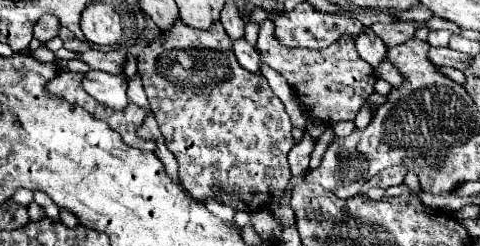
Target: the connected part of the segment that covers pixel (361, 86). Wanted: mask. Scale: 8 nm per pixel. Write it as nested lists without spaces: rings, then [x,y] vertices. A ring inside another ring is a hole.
[[[267,19],[261,23],[257,49],[261,53],[261,63],[269,65],[285,77],[299,103],[307,107],[305,111],[309,113],[309,117],[319,119],[327,125],[353,121],[363,105],[369,103],[367,99],[375,93],[375,69],[359,59],[359,53],[355,51],[355,39],[339,39],[339,43],[331,43],[331,47],[323,51],[287,51],[287,47],[283,47],[275,39],[273,21]]]

